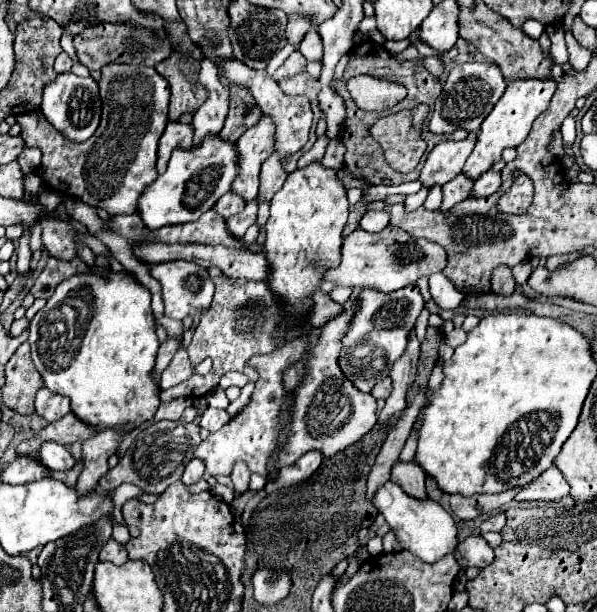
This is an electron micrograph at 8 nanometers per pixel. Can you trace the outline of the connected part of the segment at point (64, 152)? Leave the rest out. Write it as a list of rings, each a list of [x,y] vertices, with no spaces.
[[[107,64],[101,70],[99,80],[99,94],[103,104],[101,124],[95,130],[95,134],[77,144],[61,136],[41,112],[29,112],[17,116],[17,122],[21,126],[21,138],[25,140],[25,148],[39,148],[43,152],[41,164],[37,168],[37,176],[47,184],[47,188],[53,188],[57,192],[63,192],[65,196],[77,196],[85,204],[93,208],[103,208],[107,214],[133,214],[137,208],[137,200],[141,192],[155,182],[155,156],[157,156],[157,142],[167,126],[167,106],[169,106],[169,84],[155,68],[149,66],[131,66],[131,64]]]

